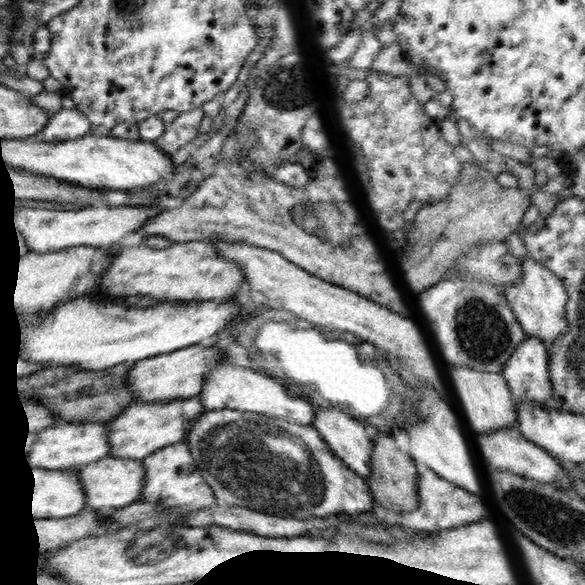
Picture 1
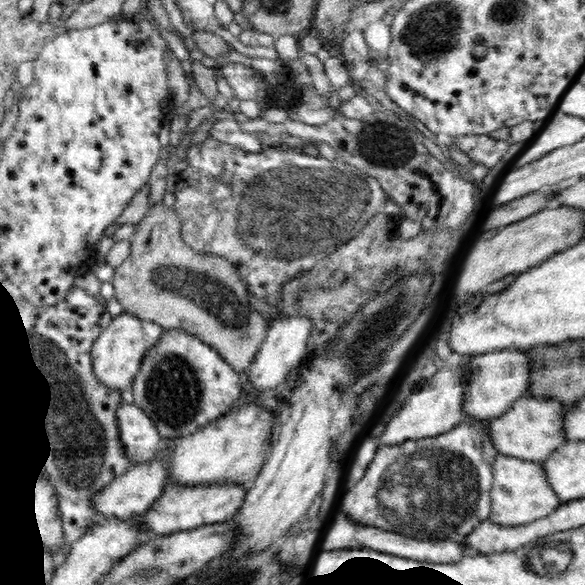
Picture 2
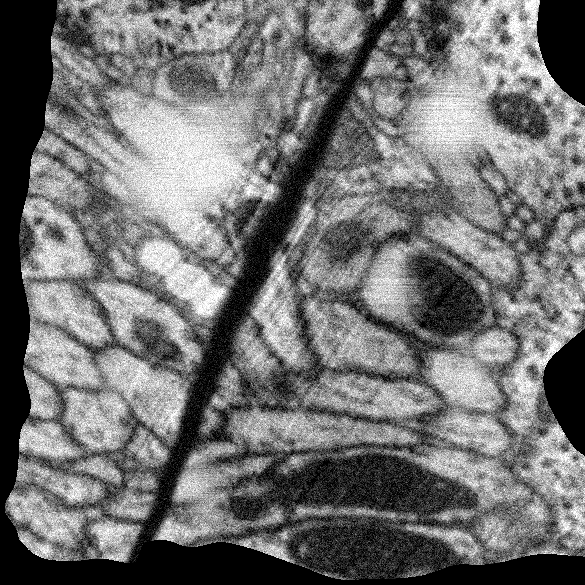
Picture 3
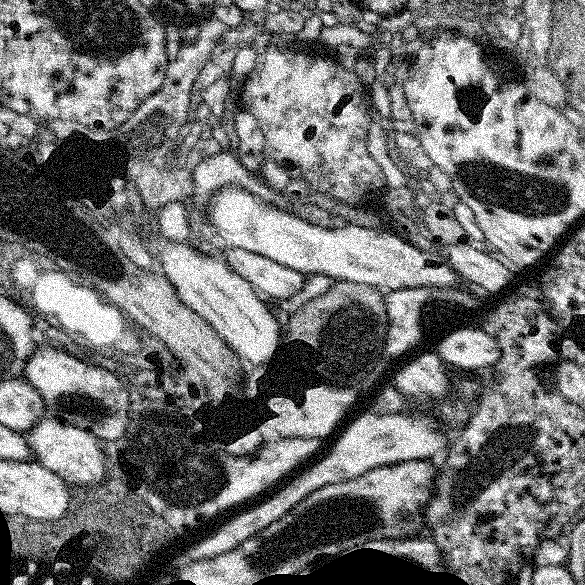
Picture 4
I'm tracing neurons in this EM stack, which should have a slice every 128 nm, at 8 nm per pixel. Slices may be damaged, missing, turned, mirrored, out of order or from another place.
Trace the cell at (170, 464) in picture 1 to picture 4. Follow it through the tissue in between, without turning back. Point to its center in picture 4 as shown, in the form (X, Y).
(11, 487)

